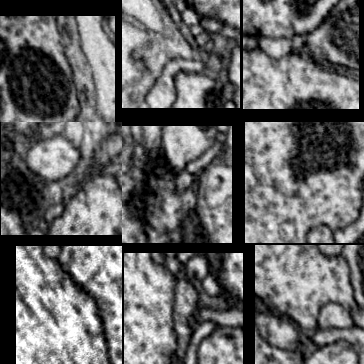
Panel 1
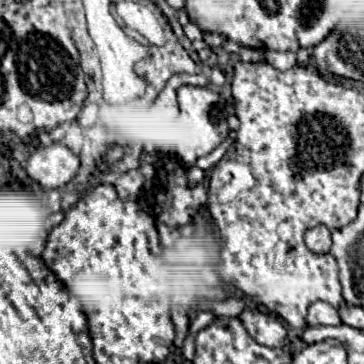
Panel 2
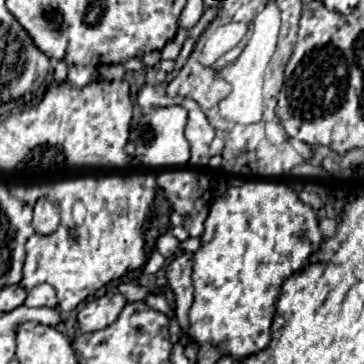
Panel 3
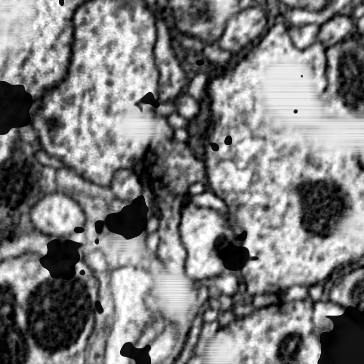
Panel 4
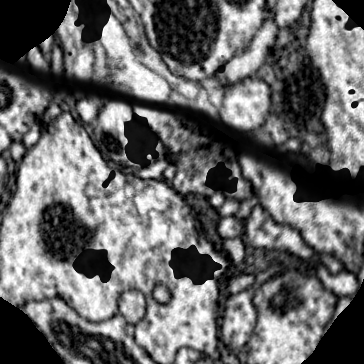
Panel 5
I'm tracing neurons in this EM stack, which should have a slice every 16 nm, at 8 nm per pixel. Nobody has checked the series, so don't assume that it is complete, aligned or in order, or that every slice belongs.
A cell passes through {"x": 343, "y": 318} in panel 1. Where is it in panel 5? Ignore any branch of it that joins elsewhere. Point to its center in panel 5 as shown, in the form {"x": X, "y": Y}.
{"x": 186, "y": 359}

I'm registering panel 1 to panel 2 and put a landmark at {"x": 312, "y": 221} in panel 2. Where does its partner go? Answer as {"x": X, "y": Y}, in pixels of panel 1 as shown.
{"x": 314, "y": 221}

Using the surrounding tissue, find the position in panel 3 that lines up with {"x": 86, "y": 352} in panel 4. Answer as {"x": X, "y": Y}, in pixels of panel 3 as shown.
{"x": 296, "y": 40}

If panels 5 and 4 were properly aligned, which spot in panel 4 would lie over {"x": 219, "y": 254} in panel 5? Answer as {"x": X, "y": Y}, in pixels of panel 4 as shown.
{"x": 212, "y": 94}

